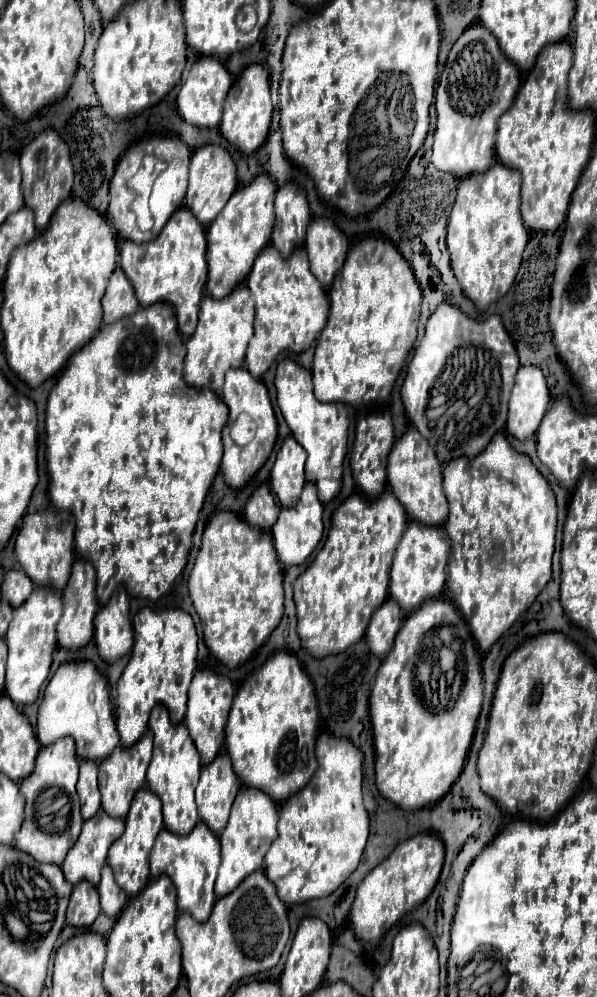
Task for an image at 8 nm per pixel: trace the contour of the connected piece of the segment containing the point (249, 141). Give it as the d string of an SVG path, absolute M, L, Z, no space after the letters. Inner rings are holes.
M251 64L239 76L235 88L229 90L219 130L235 148L239 148L243 154L251 154L265 142L271 124L271 114L273 114L273 104L269 94L269 72L261 64Z

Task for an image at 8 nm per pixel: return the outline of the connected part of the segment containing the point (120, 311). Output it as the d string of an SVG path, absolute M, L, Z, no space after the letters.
M115 268L103 296L103 322L113 324L137 312L137 308L139 304L137 304L133 286L129 284L129 280L125 280L125 274L121 272L121 268Z

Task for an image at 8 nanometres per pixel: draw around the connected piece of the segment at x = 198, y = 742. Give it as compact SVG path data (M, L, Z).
M197 670L191 686L189 686L189 702L187 702L187 716L185 716L185 726L189 728L189 736L201 756L201 764L209 764L223 748L225 740L225 720L229 714L229 708L233 704L235 696L235 686L229 678L217 676L211 670Z

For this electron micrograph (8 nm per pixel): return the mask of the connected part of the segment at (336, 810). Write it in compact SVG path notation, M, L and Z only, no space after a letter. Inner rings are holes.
M321 734L315 754L319 776L281 806L279 836L265 854L265 874L287 906L335 892L355 872L369 836L369 814L361 794L361 750L345 738Z

